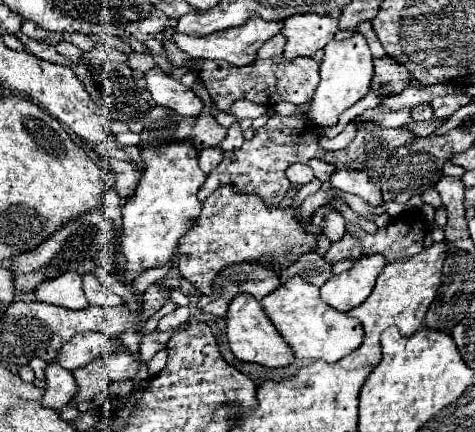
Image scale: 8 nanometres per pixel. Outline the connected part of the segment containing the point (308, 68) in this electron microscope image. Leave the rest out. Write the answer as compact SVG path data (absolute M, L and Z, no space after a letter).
M277 34L258 50L255 62L249 66L237 68L217 60L205 60L199 76L205 88L209 90L215 106L221 112L229 112L231 104L237 100L251 100L263 106L275 106L277 102L293 102L297 106L307 104L313 98L319 82L319 62L315 62L313 58L287 60L283 56L283 48L285 48L285 36Z

